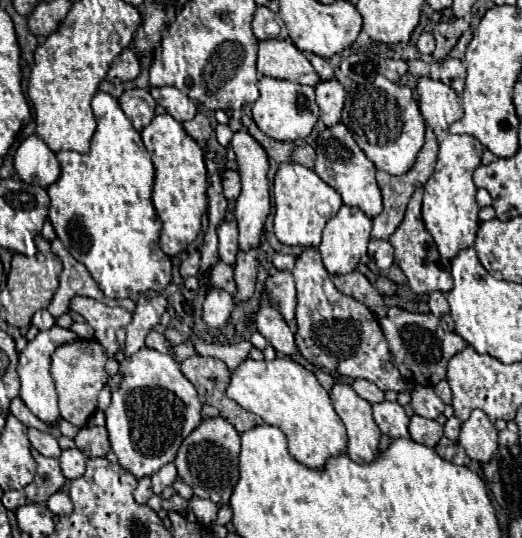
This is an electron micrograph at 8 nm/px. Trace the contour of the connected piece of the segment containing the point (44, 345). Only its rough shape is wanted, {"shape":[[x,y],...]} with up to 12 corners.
{"shape":[[52,326],[20,352],[20,398],[44,422],[60,420],[50,356],[78,336]]}

